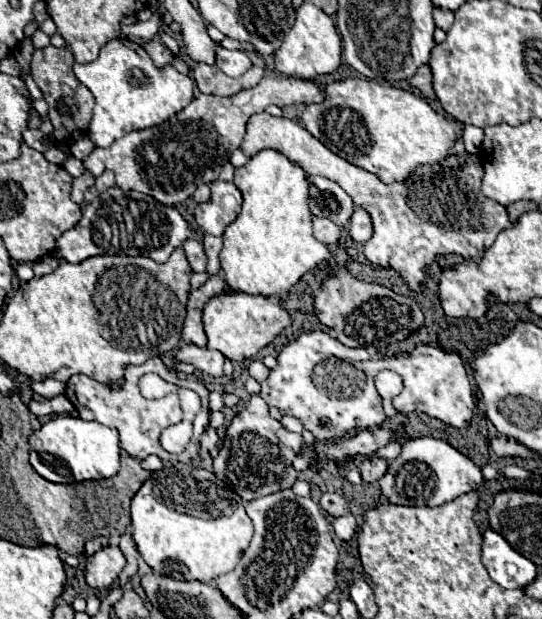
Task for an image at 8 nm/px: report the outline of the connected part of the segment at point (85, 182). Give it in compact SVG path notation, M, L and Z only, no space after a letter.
M83 173L83 175L79 175L79 177L75 177L73 179L73 191L71 191L71 197L73 197L73 201L75 203L83 203L83 193L85 193L85 189L89 189L91 185L95 183L95 177L91 175L91 173Z

